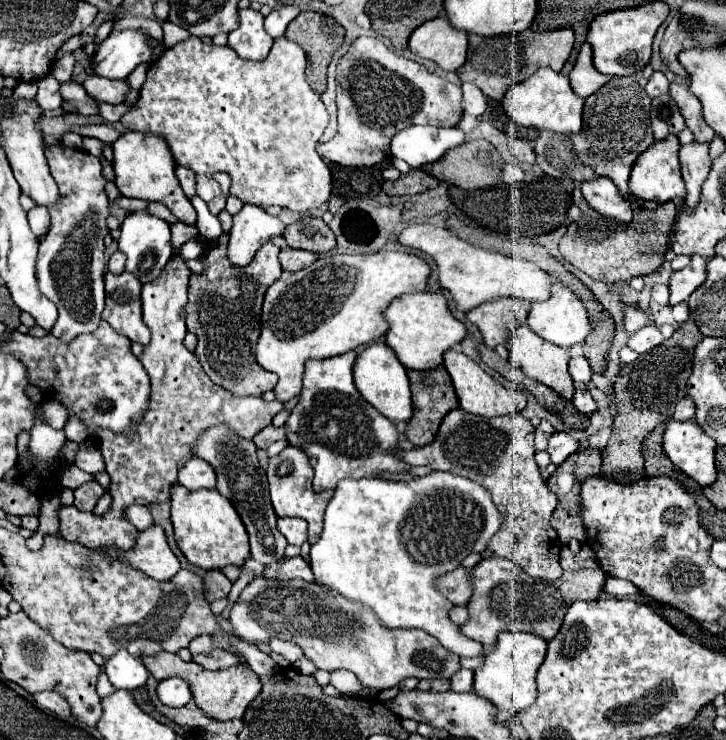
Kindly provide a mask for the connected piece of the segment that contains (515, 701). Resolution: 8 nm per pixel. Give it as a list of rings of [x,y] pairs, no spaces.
[[[502,632],[494,650],[484,656],[482,668],[474,670],[474,694],[490,700],[496,708],[496,722],[506,724],[524,708],[532,706],[536,700],[536,672],[544,662],[548,642],[534,634],[524,632]]]

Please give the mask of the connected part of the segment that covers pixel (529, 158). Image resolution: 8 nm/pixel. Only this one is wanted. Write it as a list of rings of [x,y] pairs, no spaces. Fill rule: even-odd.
[[[510,138],[508,148],[510,148],[510,152],[512,152],[518,160],[528,162],[528,164],[534,164],[534,150],[532,150],[532,146],[530,146],[526,140],[520,140],[520,138]]]

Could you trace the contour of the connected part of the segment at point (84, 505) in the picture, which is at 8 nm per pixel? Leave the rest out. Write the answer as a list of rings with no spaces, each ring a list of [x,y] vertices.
[[[96,480],[86,482],[74,490],[74,506],[82,512],[92,512],[102,494],[104,494],[104,488]]]

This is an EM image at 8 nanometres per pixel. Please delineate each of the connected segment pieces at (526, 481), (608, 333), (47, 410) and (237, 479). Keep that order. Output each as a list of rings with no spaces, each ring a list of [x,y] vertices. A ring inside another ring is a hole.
[[[456,408],[446,414],[430,446],[402,450],[400,458],[412,466],[430,466],[432,470],[464,476],[486,486],[504,518],[502,528],[492,536],[488,550],[516,562],[530,576],[554,580],[562,576],[562,568],[558,564],[562,544],[550,524],[558,498],[540,476],[534,452],[534,426],[520,414],[484,418]],[[456,424],[488,424],[488,428],[456,436]]]
[[[570,282],[570,288],[574,288],[578,292],[578,298],[582,300],[584,308],[588,310],[588,318],[592,324],[592,332],[588,334],[588,338],[582,344],[584,356],[590,360],[592,372],[604,372],[604,366],[606,366],[604,356],[606,356],[606,352],[612,344],[612,336],[614,336],[614,320],[584,284],[576,282],[576,286],[574,286]]]
[[[44,402],[42,404],[42,412],[44,412],[44,420],[56,428],[56,430],[62,430],[68,416],[66,416],[66,410],[58,404],[58,402]]]
[[[208,428],[198,438],[198,444],[194,444],[194,452],[198,458],[206,460],[214,466],[218,472],[218,484],[216,490],[226,496],[232,506],[236,508],[238,516],[242,518],[246,532],[250,536],[250,554],[254,560],[268,560],[264,556],[276,556],[284,554],[286,538],[276,530],[276,514],[270,502],[266,474],[262,472],[258,458],[256,458],[256,446],[252,440],[238,440],[228,428]]]

